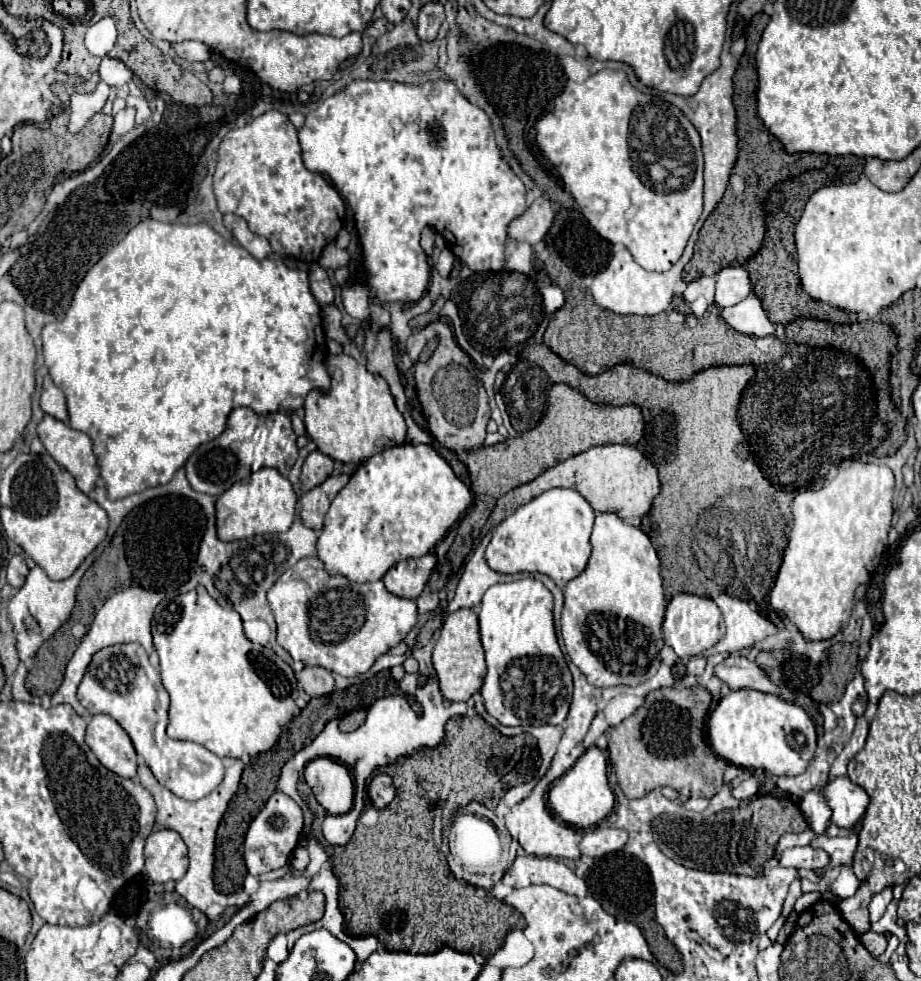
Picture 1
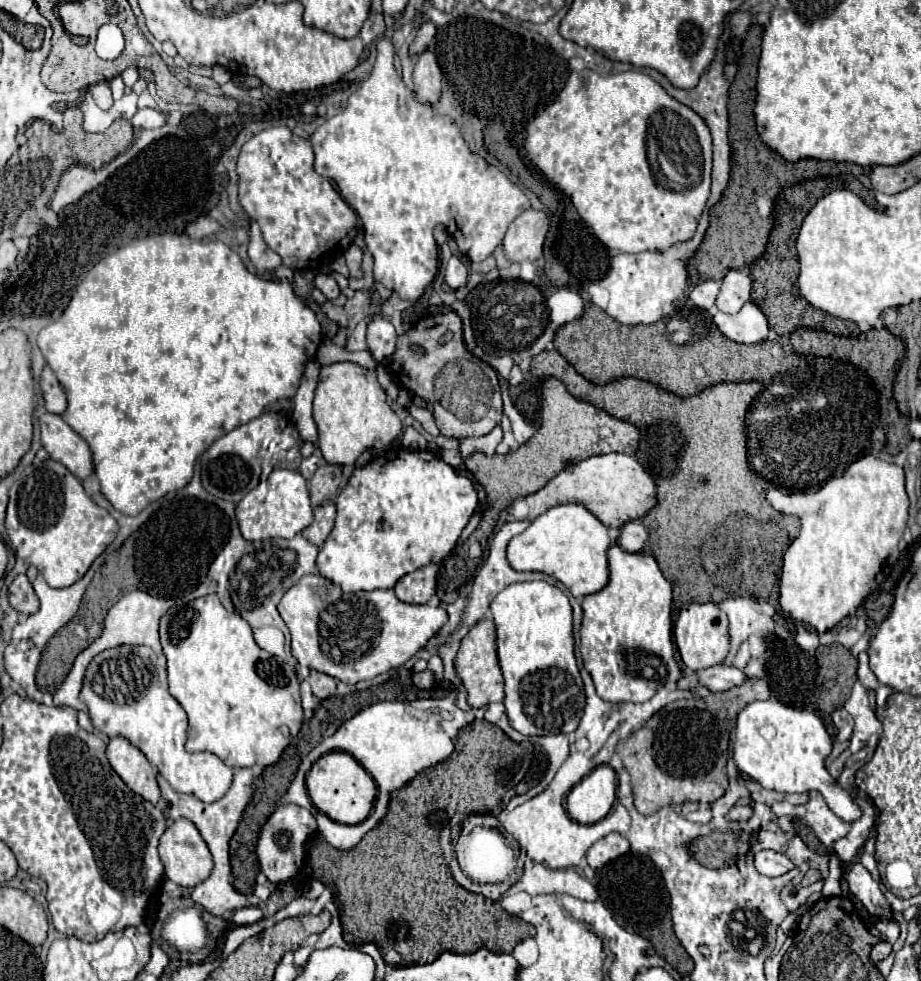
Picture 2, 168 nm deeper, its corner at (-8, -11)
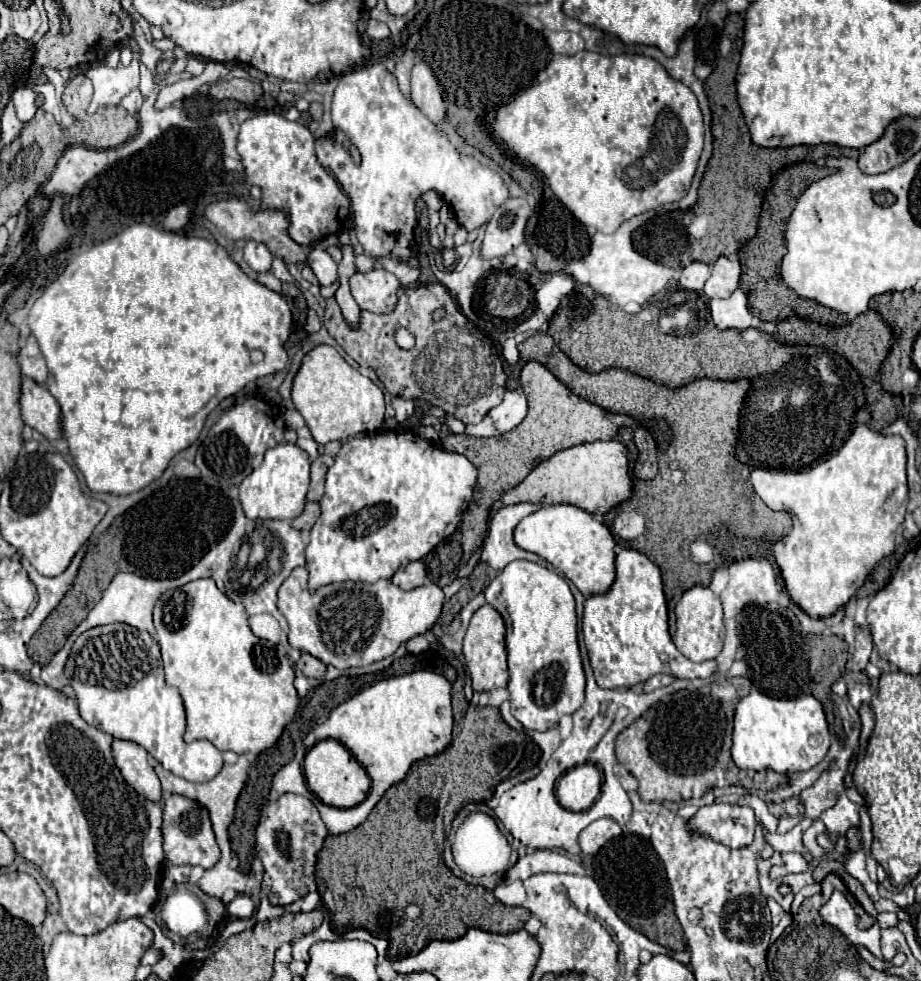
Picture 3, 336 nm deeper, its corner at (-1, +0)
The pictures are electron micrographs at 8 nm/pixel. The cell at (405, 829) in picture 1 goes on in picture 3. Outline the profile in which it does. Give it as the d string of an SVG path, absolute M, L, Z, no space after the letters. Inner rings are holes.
M493 706L475 708L459 722L453 740L445 748L445 752L415 762L407 774L407 780L401 780L399 784L391 786L363 824L359 824L351 832L325 838L325 844L317 854L315 874L335 894L337 910L331 916L331 924L339 936L349 932L349 928L363 928L369 930L373 936L395 940L399 946L399 956L409 956L421 952L431 940L457 940L469 928L479 928L497 934L511 934L525 926L525 922L531 916L529 910L509 908L499 900L495 900L491 890L467 884L461 878L457 880L457 876L443 862L443 842L445 842L443 808L447 806L445 830L449 830L457 810L463 804L487 802L495 792L497 776L501 774L501 770L507 768L507 774L511 774L511 770L519 764L525 748L525 738L527 736L523 732L517 732L503 722L499 708ZM411 902L421 908L421 916L415 922L409 922L403 912L405 906Z

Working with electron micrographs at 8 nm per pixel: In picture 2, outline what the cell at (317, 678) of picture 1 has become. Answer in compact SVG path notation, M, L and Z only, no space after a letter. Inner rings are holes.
M310 671L308 675L308 683L312 687L312 693L318 699L328 699L332 695L336 695L336 679L326 675L326 673L318 673L318 671Z

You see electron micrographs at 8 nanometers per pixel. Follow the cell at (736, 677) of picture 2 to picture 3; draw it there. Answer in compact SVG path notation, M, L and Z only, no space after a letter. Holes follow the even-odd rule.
M621 548L615 558L615 582L605 594L593 594L583 604L583 640L587 646L589 662L595 672L595 680L601 688L631 688L639 682L647 682L651 676L665 672L675 678L709 678L717 672L717 660L691 662L673 644L667 624L667 602L663 594L661 570L643 552L633 548Z

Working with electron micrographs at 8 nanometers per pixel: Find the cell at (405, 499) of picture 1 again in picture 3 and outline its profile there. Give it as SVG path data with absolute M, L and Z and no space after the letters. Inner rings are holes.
M377 432L375 436L347 440L327 472L321 516L311 528L311 542L305 548L309 588L315 590L323 584L345 580L375 582L379 578L391 578L407 562L421 560L457 530L461 514L473 498L475 480L477 470L463 454L441 450L411 432Z

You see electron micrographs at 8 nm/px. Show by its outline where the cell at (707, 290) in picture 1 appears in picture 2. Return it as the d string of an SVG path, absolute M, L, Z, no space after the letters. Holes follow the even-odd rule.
M704 281L704 283L698 283L696 287L692 287L690 291L690 301L700 307L700 309L710 309L718 297L718 291L720 291L720 281Z

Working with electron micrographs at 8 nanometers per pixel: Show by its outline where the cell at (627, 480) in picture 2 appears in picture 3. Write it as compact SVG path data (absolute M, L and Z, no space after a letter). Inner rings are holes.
M619 440L591 442L571 446L543 460L519 486L511 488L493 508L507 504L575 504L589 514L607 514L611 508L629 500L633 494L633 480L629 476L627 448Z

